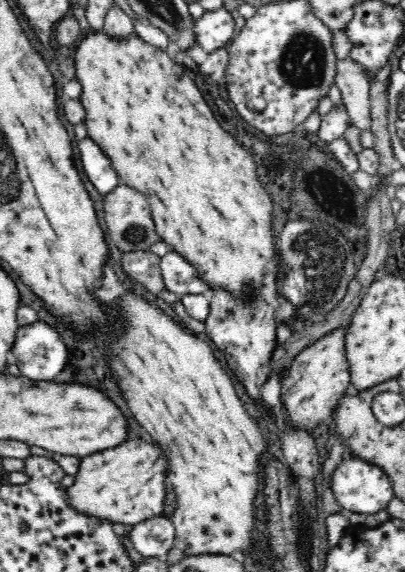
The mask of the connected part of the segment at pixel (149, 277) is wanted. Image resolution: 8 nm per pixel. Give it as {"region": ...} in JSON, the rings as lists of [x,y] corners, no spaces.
{"region":[[[149,248],[122,252],[121,256],[123,271],[157,294],[165,289],[160,260]]]}

